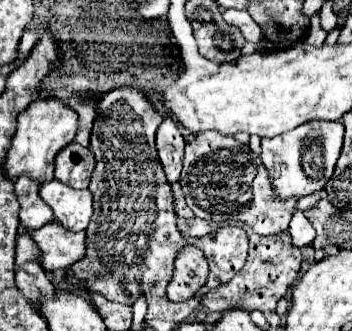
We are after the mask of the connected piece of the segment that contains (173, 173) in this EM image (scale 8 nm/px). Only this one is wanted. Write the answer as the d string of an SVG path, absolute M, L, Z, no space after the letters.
M166 117L156 131L156 147L158 147L158 157L164 167L168 183L178 181L180 177L184 145L186 145L186 139L180 131L180 125L172 117Z

